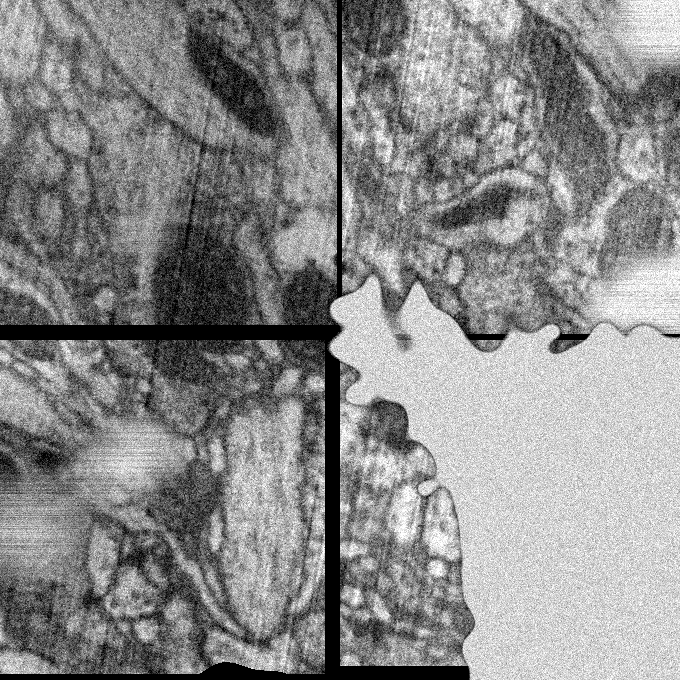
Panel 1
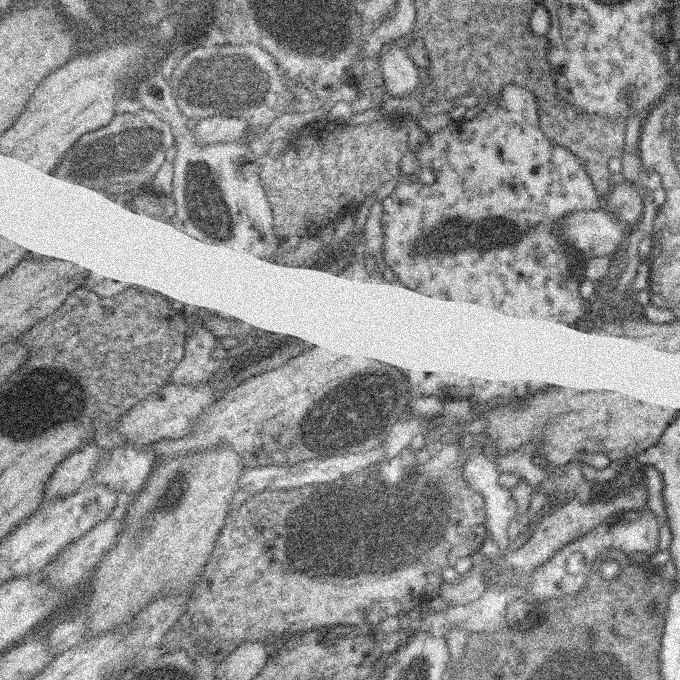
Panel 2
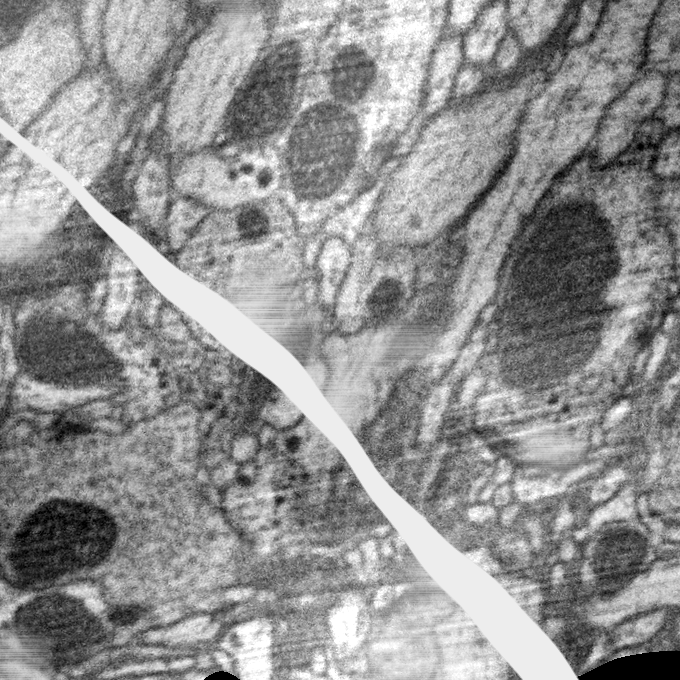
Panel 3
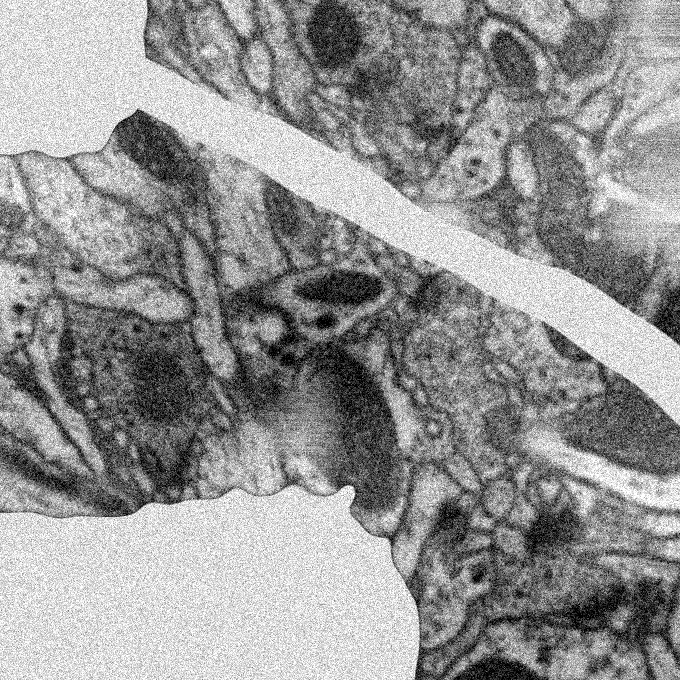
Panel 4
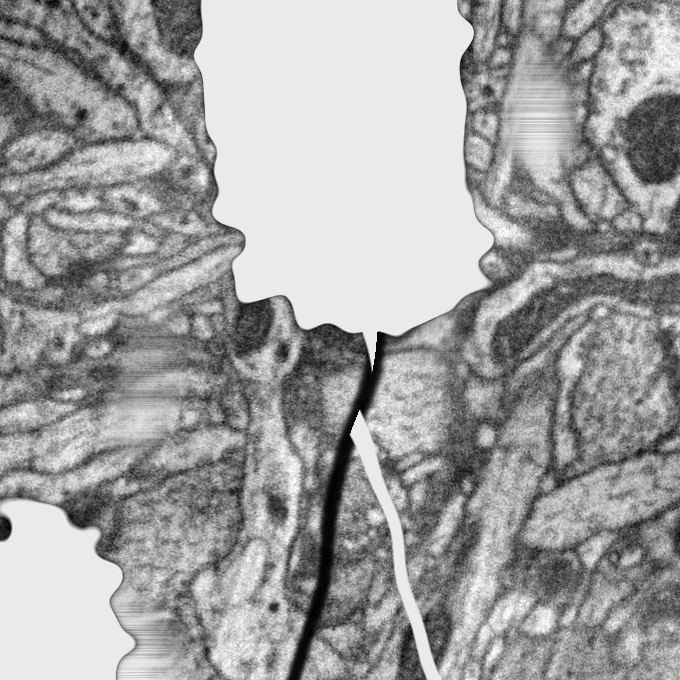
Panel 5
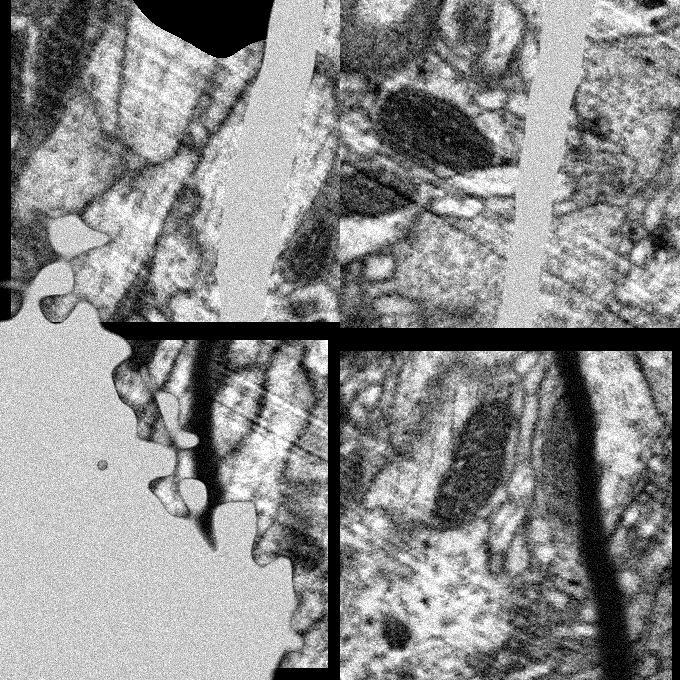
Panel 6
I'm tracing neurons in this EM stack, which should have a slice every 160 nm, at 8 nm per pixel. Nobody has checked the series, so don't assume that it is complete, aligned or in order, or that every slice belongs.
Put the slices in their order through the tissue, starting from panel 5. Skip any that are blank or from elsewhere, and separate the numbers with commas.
5, 4, 1, 2, 6, 3

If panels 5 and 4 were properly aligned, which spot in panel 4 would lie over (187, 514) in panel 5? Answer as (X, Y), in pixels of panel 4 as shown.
(130, 227)

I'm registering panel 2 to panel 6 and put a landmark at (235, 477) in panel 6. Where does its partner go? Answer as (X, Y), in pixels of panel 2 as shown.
(108, 649)

